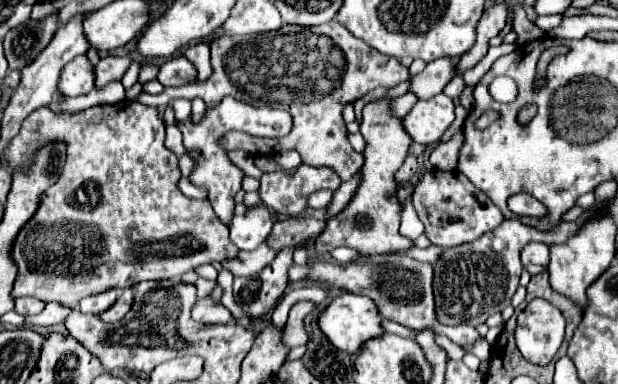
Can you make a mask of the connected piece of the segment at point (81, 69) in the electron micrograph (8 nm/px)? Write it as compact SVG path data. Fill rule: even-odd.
M78 56L70 64L66 64L58 82L58 92L64 98L88 94L92 88L94 88L94 68L86 56Z

